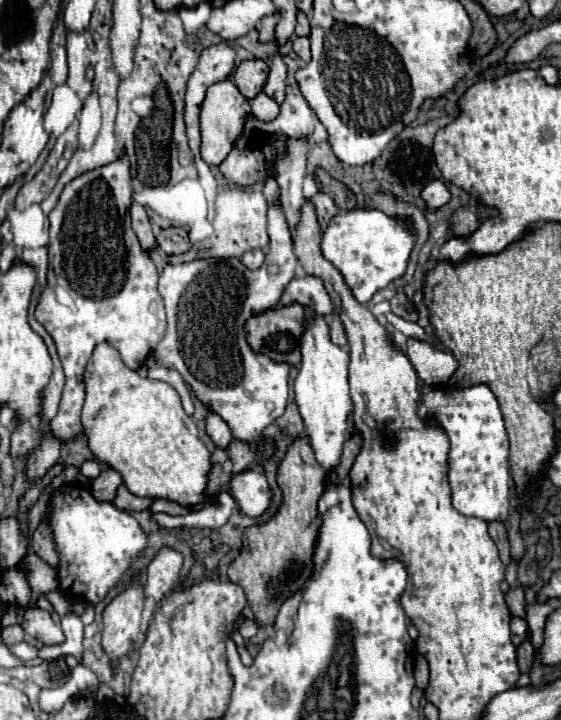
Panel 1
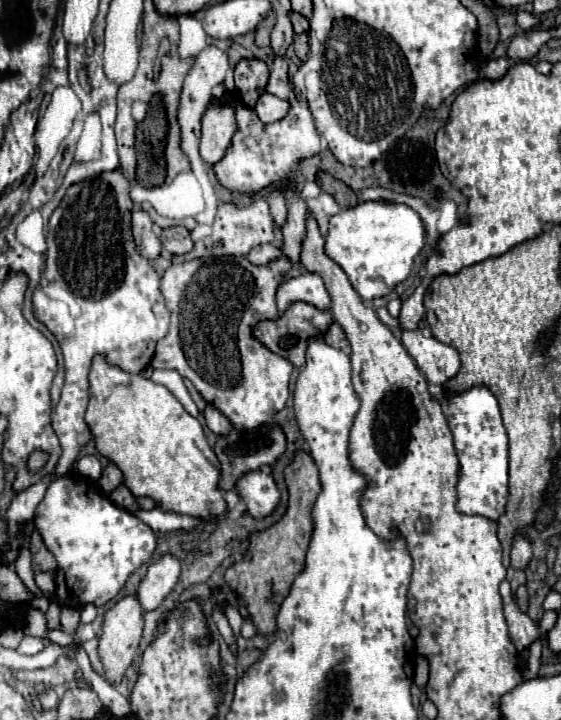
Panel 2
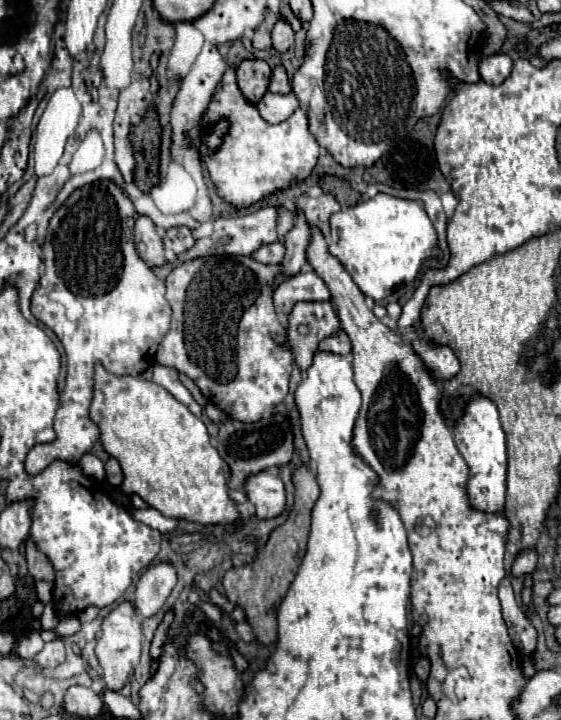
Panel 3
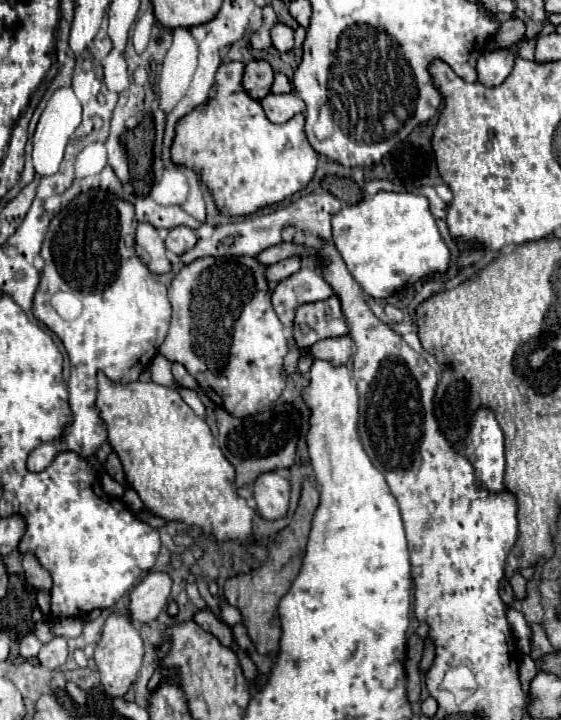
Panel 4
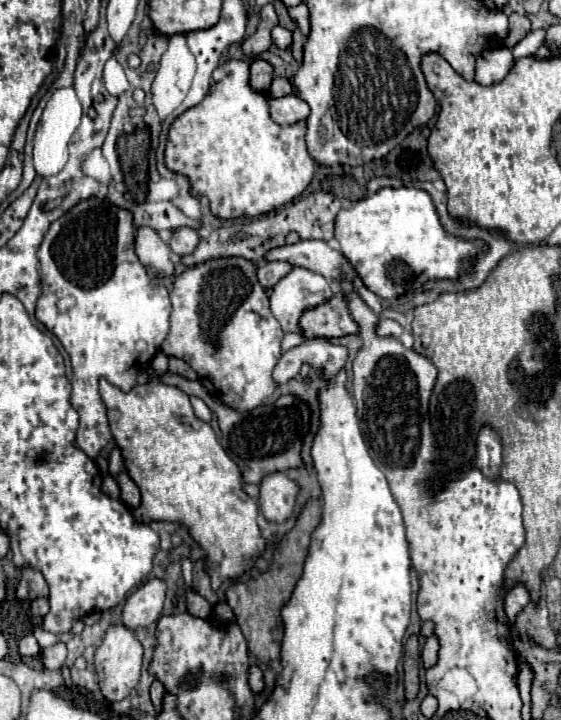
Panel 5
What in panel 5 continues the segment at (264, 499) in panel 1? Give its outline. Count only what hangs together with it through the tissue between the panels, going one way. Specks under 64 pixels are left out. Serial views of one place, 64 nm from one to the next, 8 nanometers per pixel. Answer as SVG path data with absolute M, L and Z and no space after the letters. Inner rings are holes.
M274 472L262 478L260 482L260 512L266 520L272 522L284 522L290 518L294 508L298 486L294 480L284 476L282 472Z

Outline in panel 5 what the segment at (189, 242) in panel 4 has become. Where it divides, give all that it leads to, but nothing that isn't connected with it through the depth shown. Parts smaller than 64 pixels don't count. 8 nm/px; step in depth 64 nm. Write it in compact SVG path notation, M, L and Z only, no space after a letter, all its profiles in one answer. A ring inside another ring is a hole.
M178 228L172 232L172 238L168 242L168 246L172 248L172 252L176 252L178 256L184 256L188 252L192 252L198 244L198 234L192 228Z

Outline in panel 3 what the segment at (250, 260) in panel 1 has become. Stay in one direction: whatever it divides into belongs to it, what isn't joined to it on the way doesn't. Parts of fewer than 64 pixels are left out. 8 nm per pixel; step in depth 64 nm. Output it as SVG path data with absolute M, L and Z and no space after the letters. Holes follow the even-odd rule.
M280 242L264 244L256 252L252 252L252 258L262 264L280 264L284 258L284 244L280 244Z

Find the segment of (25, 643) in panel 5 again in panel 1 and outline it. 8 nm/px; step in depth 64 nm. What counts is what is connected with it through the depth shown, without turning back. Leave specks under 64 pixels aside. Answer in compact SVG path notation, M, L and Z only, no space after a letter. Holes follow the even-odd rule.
M28 642L12 644L12 646L8 646L8 648L10 648L10 652L12 652L16 658L20 658L20 660L32 660L32 658L38 656L38 648L30 646Z

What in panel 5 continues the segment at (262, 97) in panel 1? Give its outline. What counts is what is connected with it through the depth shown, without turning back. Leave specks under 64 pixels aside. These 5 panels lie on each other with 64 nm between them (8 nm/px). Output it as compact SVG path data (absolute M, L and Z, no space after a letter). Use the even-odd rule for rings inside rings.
M288 94L288 96L282 96L282 98L270 96L268 104L270 104L272 120L280 126L294 124L296 120L306 120L306 116L310 112L308 104L302 98L298 98L296 94Z

